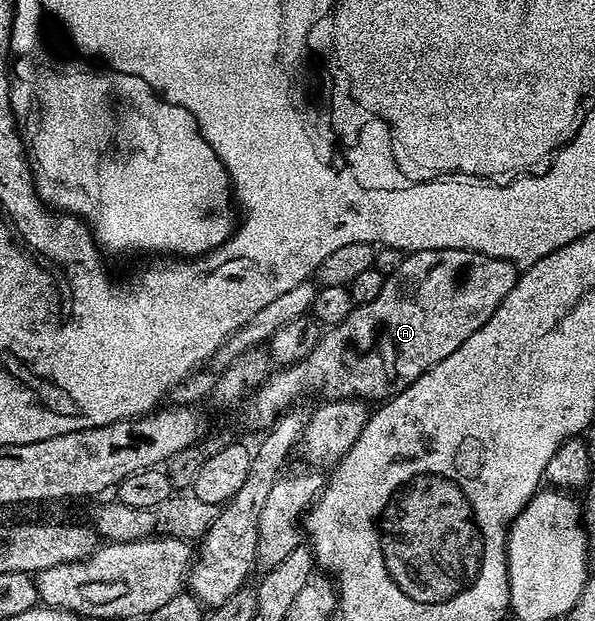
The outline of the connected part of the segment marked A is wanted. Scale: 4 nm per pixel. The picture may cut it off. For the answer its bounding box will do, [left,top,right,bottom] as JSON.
[250,248,519,430]

